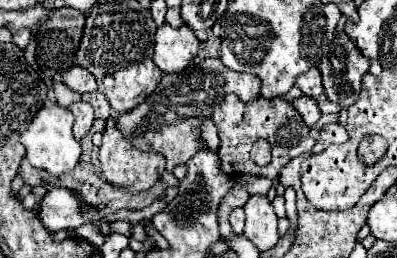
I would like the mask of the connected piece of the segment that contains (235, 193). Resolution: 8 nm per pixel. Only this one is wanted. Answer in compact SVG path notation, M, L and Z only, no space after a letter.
M235 184L229 192L227 192L227 196L221 200L221 204L219 204L219 228L221 228L221 236L229 242L229 240L233 240L233 230L231 230L231 224L229 224L229 214L231 214L231 210L233 208L237 208L237 206L243 206L245 202L247 202L247 192L239 186L239 184Z

